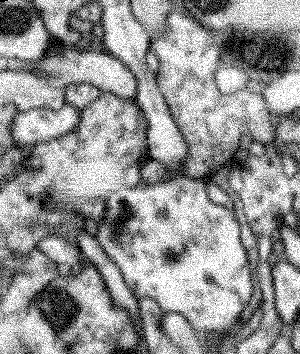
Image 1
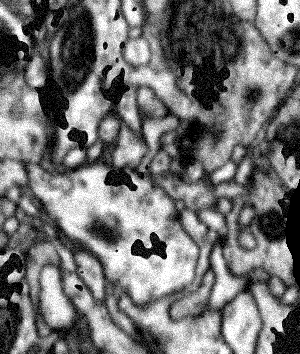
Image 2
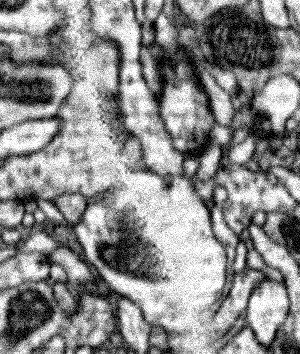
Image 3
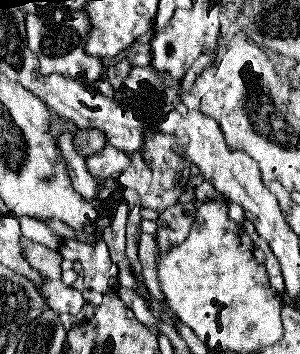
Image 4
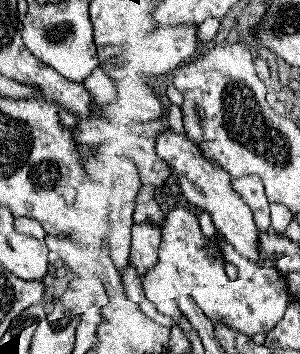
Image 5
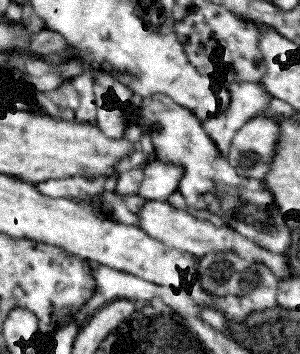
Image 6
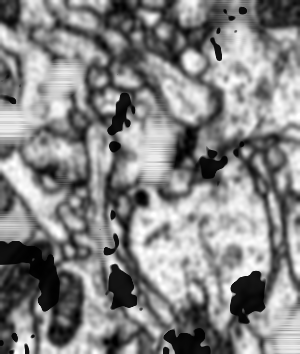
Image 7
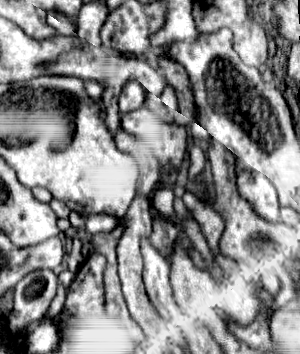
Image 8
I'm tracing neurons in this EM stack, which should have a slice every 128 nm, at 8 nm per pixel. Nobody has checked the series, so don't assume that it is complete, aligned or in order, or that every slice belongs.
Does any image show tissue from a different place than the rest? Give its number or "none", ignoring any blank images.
6

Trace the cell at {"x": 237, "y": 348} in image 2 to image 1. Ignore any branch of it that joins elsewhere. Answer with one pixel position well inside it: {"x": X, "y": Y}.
{"x": 291, "y": 289}

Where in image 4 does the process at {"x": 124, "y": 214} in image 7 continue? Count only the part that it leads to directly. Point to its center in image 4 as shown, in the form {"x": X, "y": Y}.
{"x": 148, "y": 250}

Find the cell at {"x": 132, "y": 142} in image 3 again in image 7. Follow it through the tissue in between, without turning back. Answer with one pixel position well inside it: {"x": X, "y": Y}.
{"x": 177, "y": 181}

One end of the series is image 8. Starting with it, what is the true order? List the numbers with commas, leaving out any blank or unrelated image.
8, 5, 4, 7, 1, 3, 2

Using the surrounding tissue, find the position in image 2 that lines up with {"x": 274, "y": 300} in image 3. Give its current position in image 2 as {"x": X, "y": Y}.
{"x": 247, "y": 293}

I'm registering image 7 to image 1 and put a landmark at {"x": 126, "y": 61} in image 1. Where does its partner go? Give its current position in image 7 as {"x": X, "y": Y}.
{"x": 168, "y": 56}

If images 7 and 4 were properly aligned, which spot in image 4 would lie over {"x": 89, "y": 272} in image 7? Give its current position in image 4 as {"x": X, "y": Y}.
{"x": 109, "y": 310}

